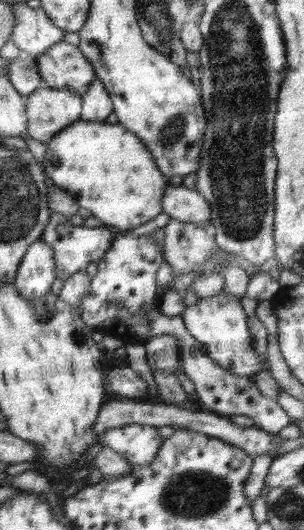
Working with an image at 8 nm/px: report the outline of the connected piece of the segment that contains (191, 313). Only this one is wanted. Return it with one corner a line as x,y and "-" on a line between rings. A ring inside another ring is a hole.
217,293
211,297
201,298
187,307
187,310
183,311
181,315
189,334
197,342
201,342
206,349
206,354
221,368
251,380
256,373
269,370
267,361
259,360
251,347
248,316
237,297
227,295
227,293

